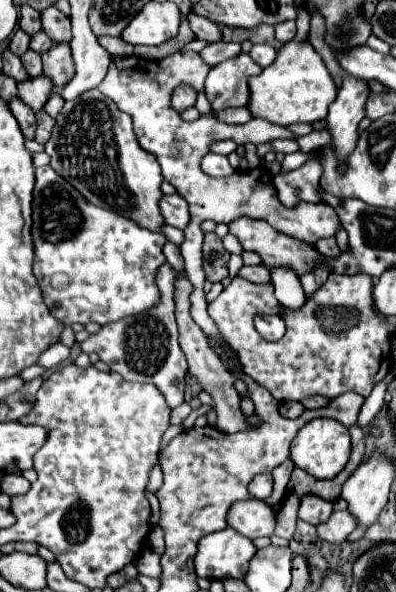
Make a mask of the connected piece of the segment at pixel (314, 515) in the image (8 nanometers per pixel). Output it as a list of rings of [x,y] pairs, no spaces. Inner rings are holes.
[[[303,495],[299,501],[301,501],[299,503],[299,519],[307,521],[311,525],[327,521],[329,515],[333,513],[333,503],[325,501],[317,495]]]

